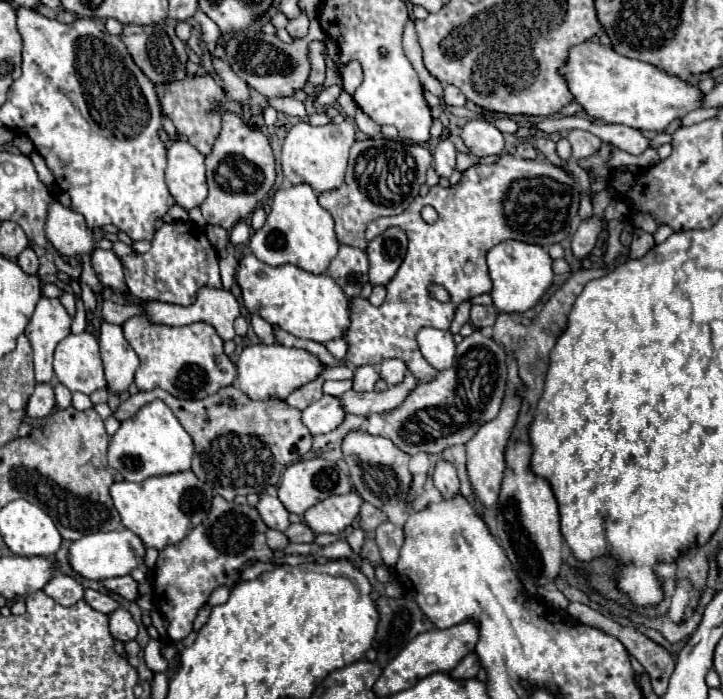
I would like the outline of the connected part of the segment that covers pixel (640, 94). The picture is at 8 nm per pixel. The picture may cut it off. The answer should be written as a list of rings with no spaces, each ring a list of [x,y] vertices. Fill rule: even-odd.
[[[586,40],[568,50],[568,60],[558,70],[574,100],[584,108],[590,118],[606,124],[626,124],[640,130],[666,130],[674,118],[700,108],[702,92],[674,76],[664,74],[660,68],[626,58],[600,42]]]

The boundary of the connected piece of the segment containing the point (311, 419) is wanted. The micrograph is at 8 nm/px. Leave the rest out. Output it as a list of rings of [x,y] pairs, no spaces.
[[[322,396],[318,402],[310,404],[302,412],[302,422],[308,426],[308,430],[316,434],[328,434],[336,430],[346,418],[342,400],[336,396]]]

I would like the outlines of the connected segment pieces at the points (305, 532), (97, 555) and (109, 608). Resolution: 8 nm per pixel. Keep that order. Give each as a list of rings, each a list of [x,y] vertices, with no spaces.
[[[304,522],[290,524],[290,528],[286,530],[286,536],[290,538],[290,542],[308,542],[308,544],[312,544],[316,540],[316,532]]]
[[[128,528],[112,530],[112,532],[96,532],[82,536],[82,540],[76,540],[70,548],[70,566],[82,574],[88,580],[106,580],[116,576],[126,576],[134,568],[138,568],[146,556],[146,546],[140,540],[138,534],[134,534]]]
[[[86,590],[84,592],[84,600],[92,606],[92,608],[96,608],[96,610],[100,610],[100,612],[104,612],[104,614],[112,614],[120,604],[116,602],[116,600],[112,600],[108,594],[102,594],[102,592],[98,592],[98,590]]]

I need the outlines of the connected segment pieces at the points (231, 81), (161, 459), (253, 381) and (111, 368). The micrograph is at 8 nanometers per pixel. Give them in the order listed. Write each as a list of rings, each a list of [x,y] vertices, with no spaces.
[[[212,58],[212,62],[214,62],[216,72],[218,72],[220,78],[222,78],[222,86],[224,86],[224,90],[226,90],[226,94],[228,94],[232,100],[236,100],[236,102],[248,100],[248,84],[242,82],[242,80],[230,70],[230,66],[228,66],[226,62],[216,60],[216,58]]]
[[[152,400],[150,404],[142,406],[134,418],[124,420],[116,434],[110,438],[108,464],[114,470],[118,470],[124,476],[124,480],[142,482],[150,476],[188,470],[192,462],[192,452],[192,438],[182,428],[174,412],[162,400]]]
[[[254,344],[242,350],[236,368],[238,368],[236,386],[242,392],[246,392],[252,400],[270,400],[270,398],[286,400],[290,392],[316,380],[326,366],[314,354],[302,348],[288,348],[282,344],[272,344],[272,346]]]
[[[102,322],[98,342],[100,342],[100,356],[104,362],[108,388],[114,390],[116,394],[122,394],[132,384],[140,360],[126,342],[122,328],[118,324]]]

